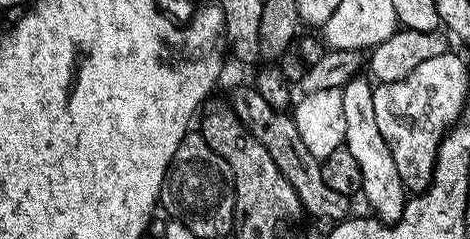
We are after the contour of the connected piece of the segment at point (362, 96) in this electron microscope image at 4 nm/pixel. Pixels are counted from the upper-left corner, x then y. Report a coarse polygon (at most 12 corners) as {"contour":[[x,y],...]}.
{"contour":[[374,84],[341,88],[343,145],[360,192],[382,223],[397,223],[407,188],[375,121]]}

